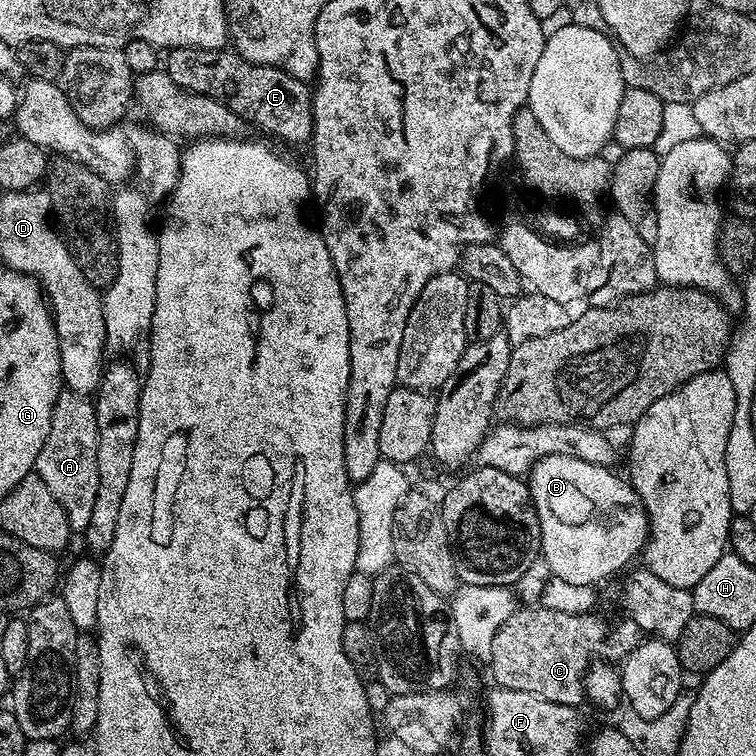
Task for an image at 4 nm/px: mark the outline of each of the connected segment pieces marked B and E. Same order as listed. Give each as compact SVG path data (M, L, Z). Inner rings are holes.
M550 454L541 458L528 472L526 483L540 527L540 551L555 579L574 582L578 586L587 584L596 586L599 585L600 567L607 560L612 560L614 571L623 573L629 567L627 564L635 556L637 559L641 555L644 543L648 540L648 518L644 504L633 490L631 483L623 475L615 476L612 471L611 467L568 457L566 454ZM604 516L608 516L612 524L606 525L605 528L580 528L580 524L600 524Z
M174 48L167 53L167 56L166 71L168 76L174 78L174 82L186 91L206 95L224 103L241 119L247 121L253 129L254 127L261 128L262 131L269 132L270 135L277 136L278 139L285 140L288 144L307 145L311 141L312 127L314 126L312 94L305 81L294 78L288 72L269 64L250 62L246 58L242 58L239 52L224 48Z

